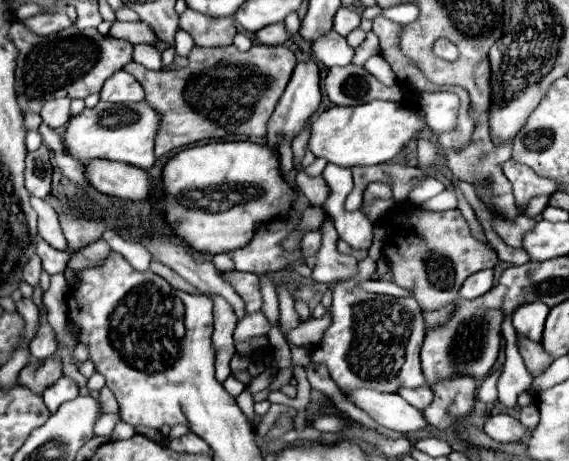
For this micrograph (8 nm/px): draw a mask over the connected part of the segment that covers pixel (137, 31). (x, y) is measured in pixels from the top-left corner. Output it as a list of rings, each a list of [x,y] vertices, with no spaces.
[[[115,20],[109,34],[115,38],[129,40],[131,44],[141,44],[141,42],[151,44],[157,40],[155,34],[151,32],[151,28],[143,22],[119,22],[119,20]]]

